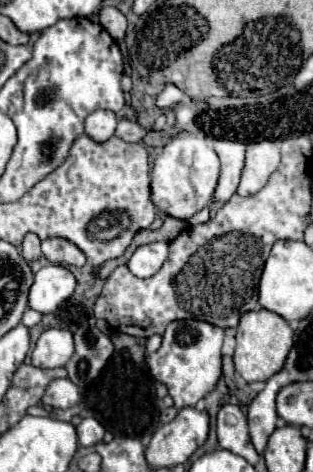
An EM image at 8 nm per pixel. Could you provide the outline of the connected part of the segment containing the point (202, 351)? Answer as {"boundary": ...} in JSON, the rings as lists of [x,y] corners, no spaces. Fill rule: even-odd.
{"boundary":[[[176,320],[168,324],[162,346],[156,352],[146,354],[146,366],[152,378],[168,388],[168,394],[174,400],[174,408],[180,410],[194,406],[214,390],[222,374],[222,340],[224,330],[218,326],[202,320]]]}

